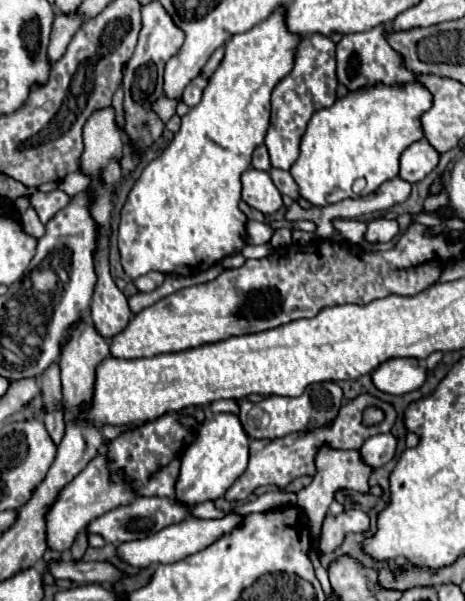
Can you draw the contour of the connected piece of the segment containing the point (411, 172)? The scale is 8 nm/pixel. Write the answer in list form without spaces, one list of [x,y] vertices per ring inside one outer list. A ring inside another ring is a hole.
[[[422,138],[402,152],[398,176],[406,182],[420,182],[436,166],[438,166],[438,152]]]

